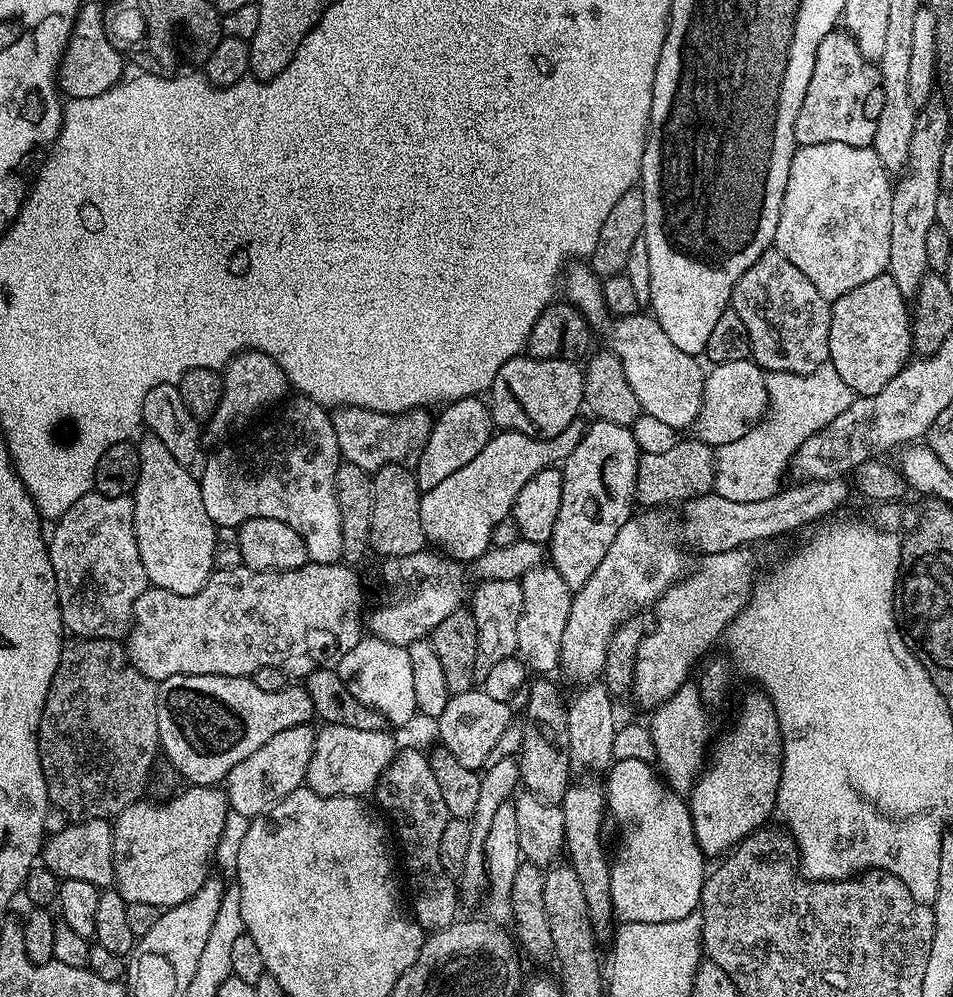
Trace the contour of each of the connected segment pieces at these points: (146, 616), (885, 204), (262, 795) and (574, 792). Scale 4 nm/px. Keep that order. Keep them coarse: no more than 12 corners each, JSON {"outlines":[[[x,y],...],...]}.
{"outlines":[[[355,567],[148,587],[128,659],[175,676],[331,668],[366,632]],[[870,146],[797,147],[775,251],[829,302],[885,275]],[[317,729],[282,730],[226,778],[229,809],[268,813],[308,779]],[[569,783],[567,863],[582,882],[597,937],[614,928],[610,856],[600,835],[606,788]]]}

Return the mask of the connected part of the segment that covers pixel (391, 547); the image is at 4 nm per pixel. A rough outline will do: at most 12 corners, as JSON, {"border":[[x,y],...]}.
{"border":[[415,471],[372,473],[370,548],[380,558],[425,551]]}

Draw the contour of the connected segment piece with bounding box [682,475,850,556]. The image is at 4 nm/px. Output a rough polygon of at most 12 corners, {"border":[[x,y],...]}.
{"border":[[805,480],[754,502],[683,501],[683,543],[709,556],[838,511],[849,481]]}

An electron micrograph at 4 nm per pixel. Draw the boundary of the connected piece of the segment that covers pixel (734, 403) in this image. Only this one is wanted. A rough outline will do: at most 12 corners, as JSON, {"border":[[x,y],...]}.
{"border":[[751,358],[712,364],[695,439],[738,442],[768,411]]}

